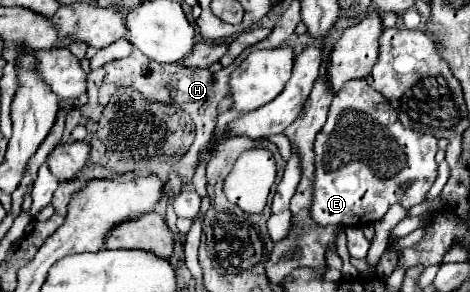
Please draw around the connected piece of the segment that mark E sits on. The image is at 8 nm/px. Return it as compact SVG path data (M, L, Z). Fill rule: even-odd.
M352 79L350 83L344 83L342 85L342 91L338 91L332 99L332 105L330 105L330 111L328 111L328 121L326 125L320 129L320 133L316 135L316 141L314 141L314 153L316 153L316 169L314 169L314 203L310 207L310 217L314 219L314 223L320 223L320 225L338 225L338 227L360 227L360 225L366 225L366 223L374 223L374 219L382 219L384 213L388 211L390 205L394 203L400 203L404 209L410 209L418 203L424 201L426 197L426 191L432 187L432 183L436 181L436 175L438 175L438 165L434 161L434 155L436 155L436 139L432 135L426 135L426 133L420 133L420 131L412 131L412 129L406 129L402 127L402 123L398 121L398 115L394 111L394 107L390 107L390 103L378 93L374 91L366 79ZM404 183L410 183L408 189L404 189L402 185Z

